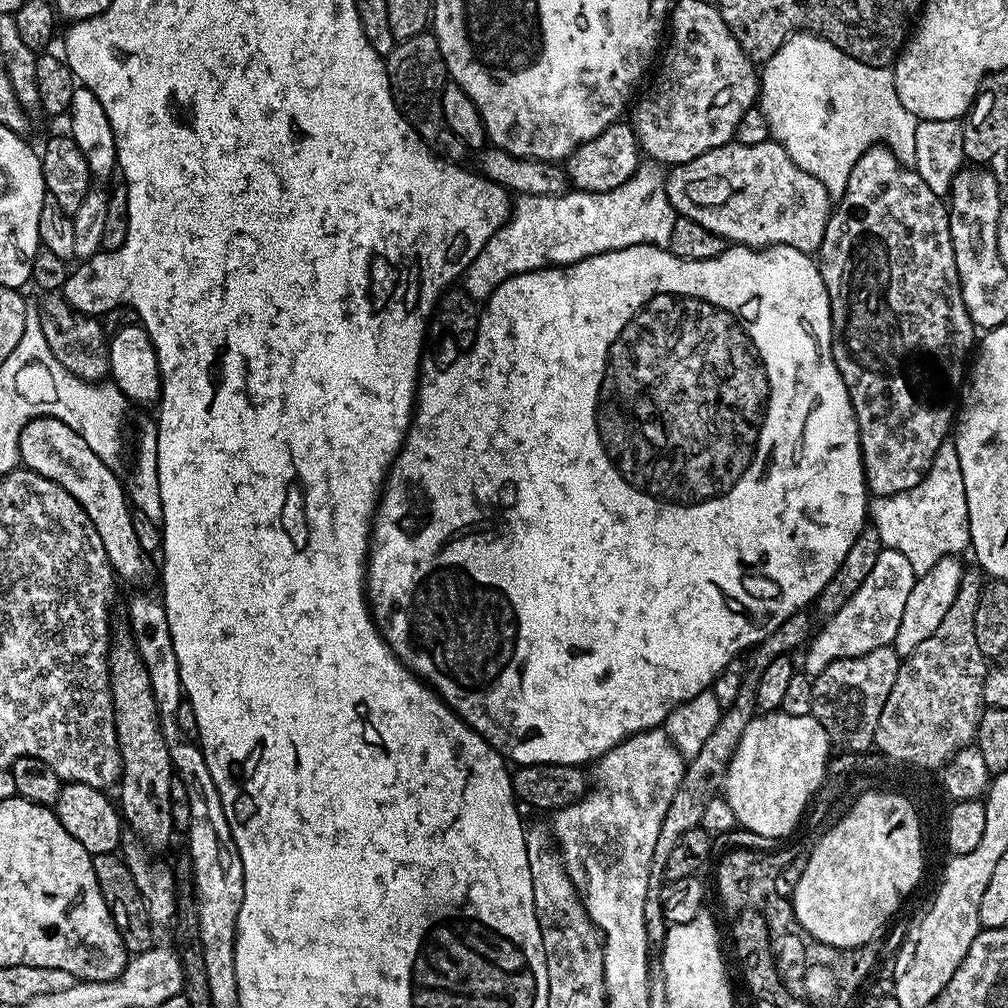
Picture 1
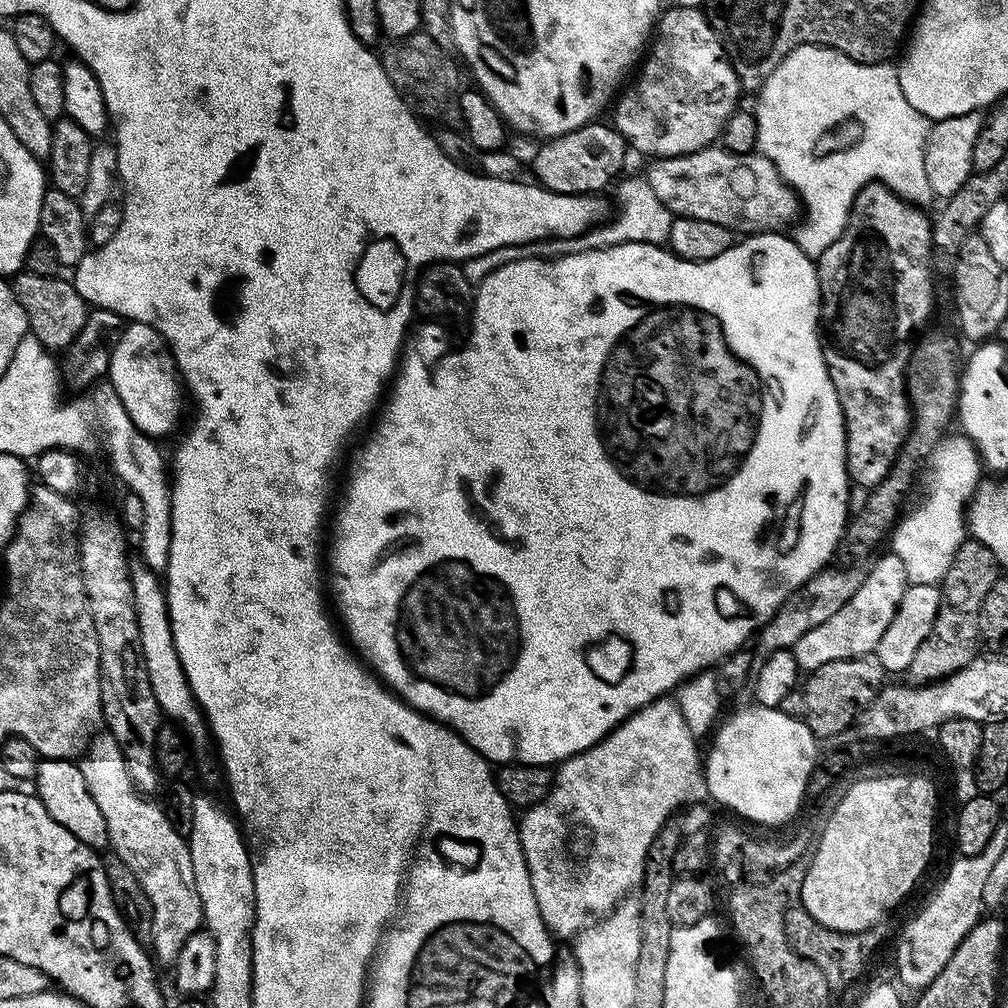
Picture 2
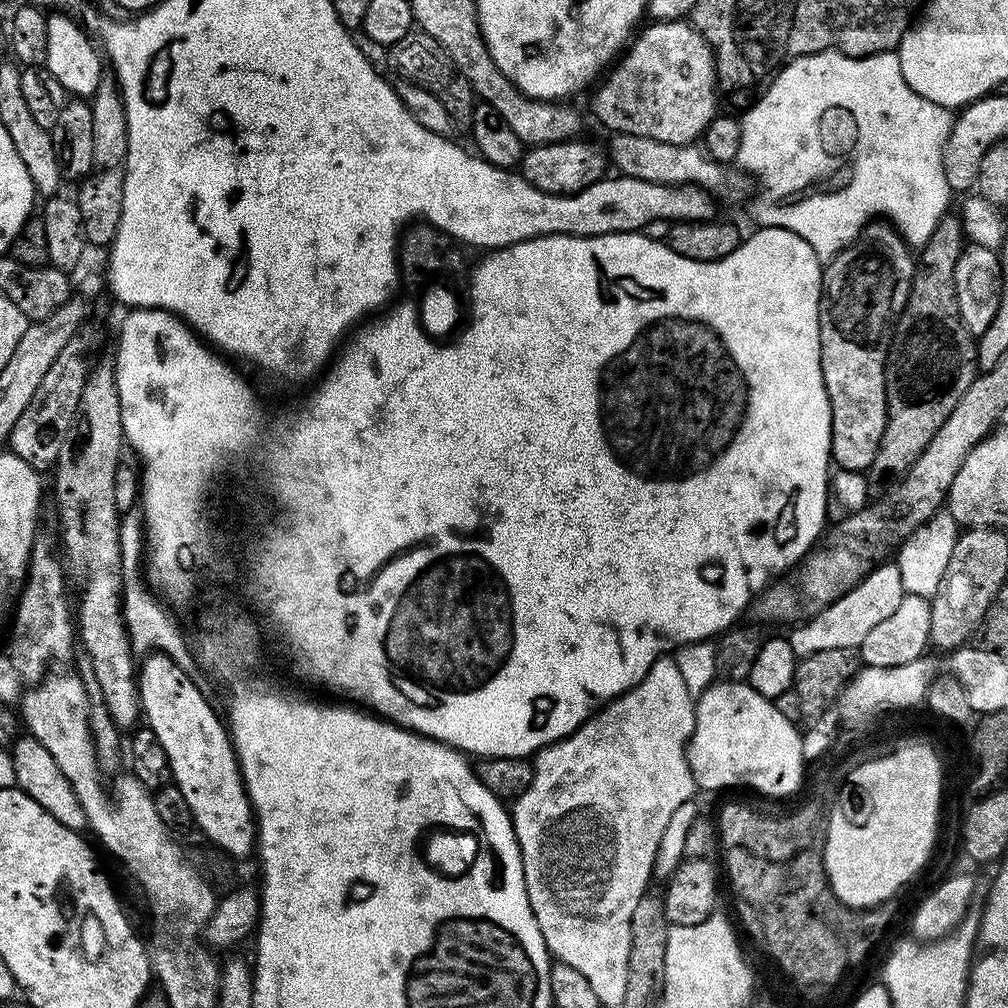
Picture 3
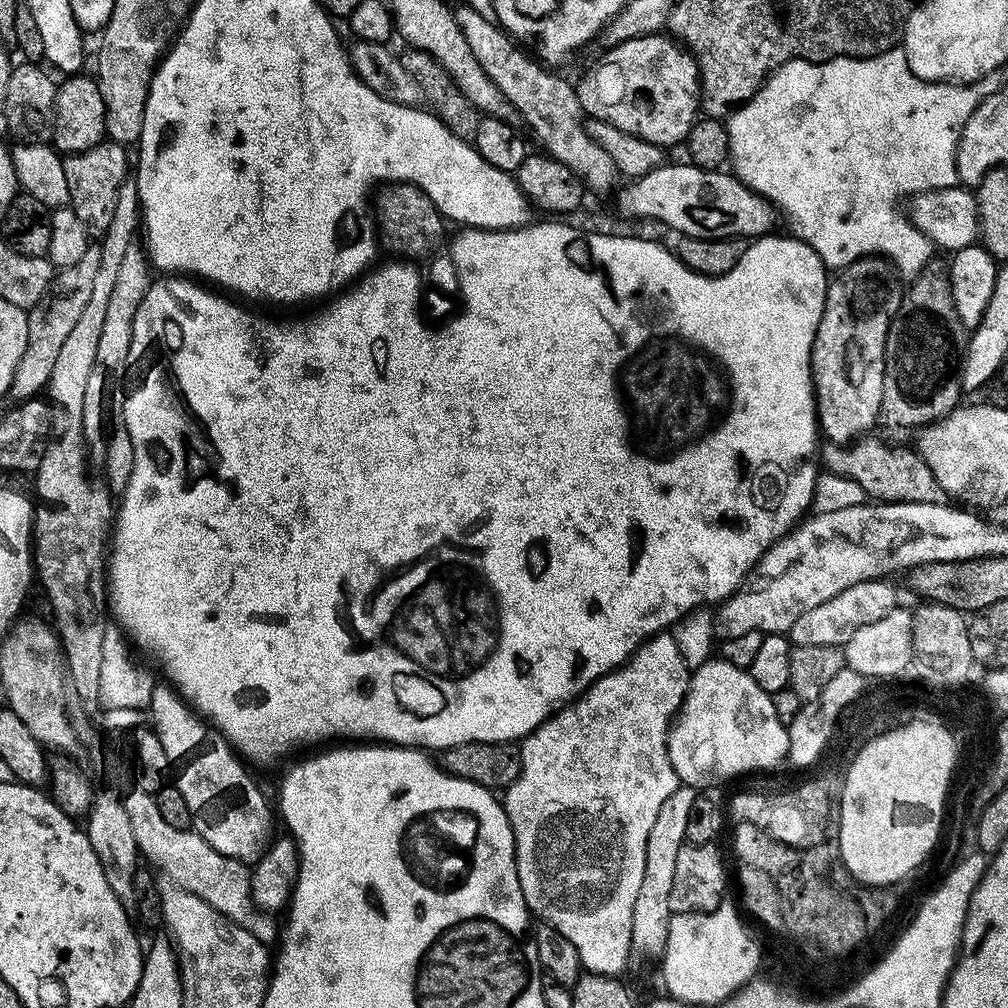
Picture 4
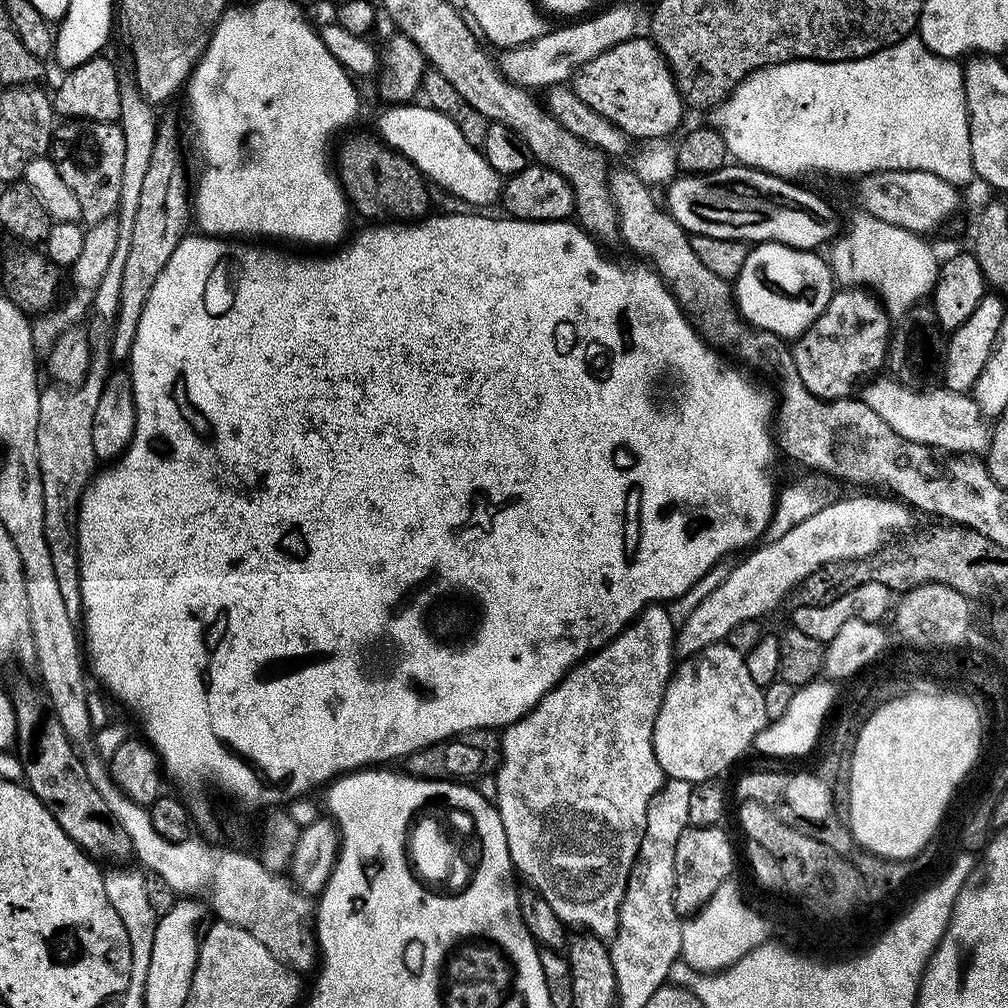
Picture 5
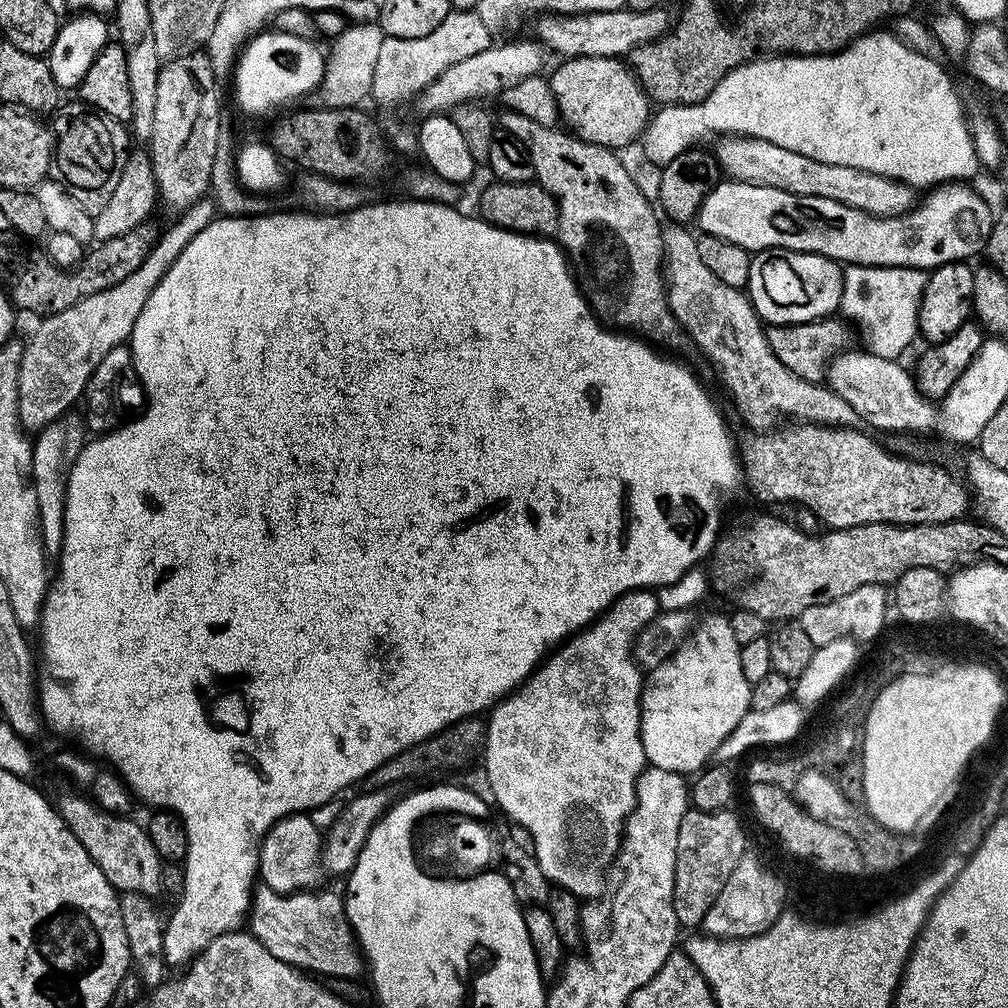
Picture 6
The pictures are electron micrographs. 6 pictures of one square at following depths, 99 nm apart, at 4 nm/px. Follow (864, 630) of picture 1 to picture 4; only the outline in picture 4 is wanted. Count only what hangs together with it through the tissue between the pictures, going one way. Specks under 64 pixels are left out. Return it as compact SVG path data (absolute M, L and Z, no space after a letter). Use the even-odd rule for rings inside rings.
M888 578L867 580L842 590L842 594L834 594L830 602L821 602L818 606L806 610L806 614L800 615L794 622L794 626L790 626L790 630L786 633L788 639L795 646L847 644L849 638L858 634L858 630L862 630L862 626L870 626L878 622L878 618L886 618L890 610L898 607L896 588L891 584L892 582Z

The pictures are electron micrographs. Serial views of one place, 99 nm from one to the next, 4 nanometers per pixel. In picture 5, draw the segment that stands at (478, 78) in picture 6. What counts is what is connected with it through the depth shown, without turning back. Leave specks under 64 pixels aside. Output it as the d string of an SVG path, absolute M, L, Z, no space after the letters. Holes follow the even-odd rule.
M612 4L608 9L585 15L575 22L568 22L565 28L553 27L546 34L534 38L517 48L510 48L499 53L498 67L501 75L511 84L518 84L529 90L547 90L553 84L571 81L572 77L586 62L598 58L606 50L637 35L636 27L640 16L632 4Z

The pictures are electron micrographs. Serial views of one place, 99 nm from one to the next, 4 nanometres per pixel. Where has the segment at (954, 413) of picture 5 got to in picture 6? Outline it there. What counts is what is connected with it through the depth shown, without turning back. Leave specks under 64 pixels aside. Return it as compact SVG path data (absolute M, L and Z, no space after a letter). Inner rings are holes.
M845 350L833 358L828 365L826 384L838 394L838 398L844 398L850 404L857 417L869 424L869 429L881 428L884 432L928 432L937 427L937 405L920 393L913 373L909 369L907 372L903 363L878 357L867 350L851 351Z

